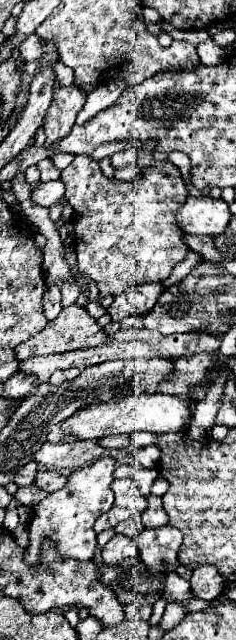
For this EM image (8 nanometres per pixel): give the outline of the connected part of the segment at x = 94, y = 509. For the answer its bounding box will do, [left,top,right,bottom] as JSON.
[24,457,116,565]

